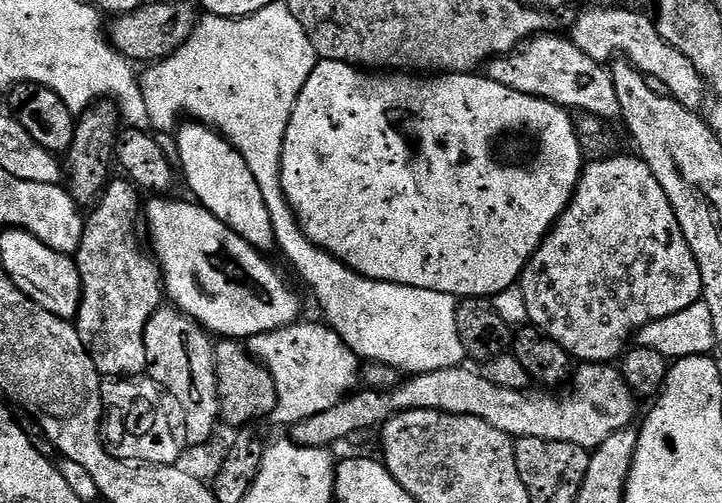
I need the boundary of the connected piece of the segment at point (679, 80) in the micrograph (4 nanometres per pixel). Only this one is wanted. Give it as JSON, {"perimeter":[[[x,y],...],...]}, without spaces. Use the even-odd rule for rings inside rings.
{"perimeter":[[[592,8],[573,22],[570,38],[576,43],[578,50],[582,50],[582,54],[594,58],[602,65],[620,57],[634,65],[645,77],[658,78],[658,82],[663,82],[666,86],[668,95],[682,106],[693,110],[705,107],[706,85],[694,70],[690,58],[686,58],[682,50],[674,50],[674,46],[670,46],[666,38],[662,38],[655,23],[649,17],[647,20],[642,13],[631,12],[628,8]]]}

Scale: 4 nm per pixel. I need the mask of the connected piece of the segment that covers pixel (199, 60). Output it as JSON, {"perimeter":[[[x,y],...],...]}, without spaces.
{"perimeter":[[[273,2],[270,6],[266,6],[249,16],[233,18],[230,16],[205,15],[203,18],[197,19],[196,27],[193,28],[188,41],[177,52],[170,54],[164,60],[149,63],[145,67],[148,69],[145,70],[144,76],[142,72],[139,77],[142,99],[146,102],[147,123],[149,125],[153,124],[151,127],[157,133],[169,132],[169,134],[172,134],[177,131],[182,120],[180,115],[185,112],[188,115],[185,117],[216,129],[224,139],[233,144],[238,150],[238,154],[242,154],[242,158],[246,158],[246,166],[250,166],[250,174],[254,174],[255,180],[258,181],[258,190],[262,190],[262,199],[266,202],[266,210],[270,214],[270,226],[274,228],[274,238],[276,239],[278,252],[281,252],[288,259],[289,266],[312,287],[312,292],[316,295],[316,300],[320,303],[321,310],[324,311],[325,317],[323,316],[323,319],[328,327],[338,333],[342,338],[342,342],[346,342],[346,346],[350,346],[350,350],[354,355],[359,356],[361,361],[367,362],[369,365],[382,364],[385,368],[395,368],[397,373],[400,374],[419,374],[421,372],[433,372],[434,370],[446,370],[447,368],[459,368],[465,363],[466,357],[462,346],[462,338],[458,338],[458,322],[456,321],[457,297],[435,292],[434,290],[422,290],[414,286],[402,286],[401,284],[391,284],[381,280],[368,280],[366,277],[358,275],[354,269],[346,267],[341,260],[334,258],[328,252],[323,252],[316,244],[310,242],[300,228],[300,223],[296,221],[296,216],[292,213],[291,206],[288,205],[288,199],[282,190],[282,178],[280,177],[280,159],[284,149],[284,139],[286,138],[286,130],[290,126],[292,111],[298,102],[298,94],[302,94],[302,86],[306,86],[306,78],[310,78],[310,74],[316,68],[317,63],[318,57],[314,46],[310,46],[310,38],[306,38],[306,30],[302,30],[302,22],[298,22],[298,18],[294,18],[294,14],[290,14],[287,3]]]}

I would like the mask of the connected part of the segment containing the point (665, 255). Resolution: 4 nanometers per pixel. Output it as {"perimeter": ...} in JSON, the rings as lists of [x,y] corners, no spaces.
{"perimeter":[[[617,154],[607,156],[604,160],[585,163],[584,170],[580,173],[578,186],[572,195],[572,201],[568,203],[563,214],[557,218],[535,254],[528,259],[528,265],[525,266],[524,273],[520,275],[518,281],[518,287],[522,290],[522,298],[526,298],[529,321],[548,339],[558,342],[558,346],[562,346],[562,350],[566,350],[576,362],[607,364],[623,357],[634,333],[639,328],[655,320],[670,318],[670,314],[678,314],[678,310],[686,310],[686,306],[697,303],[704,295],[698,262],[682,234],[682,226],[678,226],[678,218],[670,206],[670,198],[666,198],[666,190],[658,186],[658,178],[654,178],[650,166],[646,166],[646,162],[640,159],[639,155],[631,155]]]}

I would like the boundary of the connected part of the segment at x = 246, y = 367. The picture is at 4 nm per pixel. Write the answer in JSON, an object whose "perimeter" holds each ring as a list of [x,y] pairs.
{"perimeter":[[[221,339],[216,349],[216,381],[220,399],[220,419],[226,425],[233,424],[239,430],[255,425],[255,420],[271,417],[276,409],[276,387],[274,378],[259,360],[255,360],[243,343]]]}

